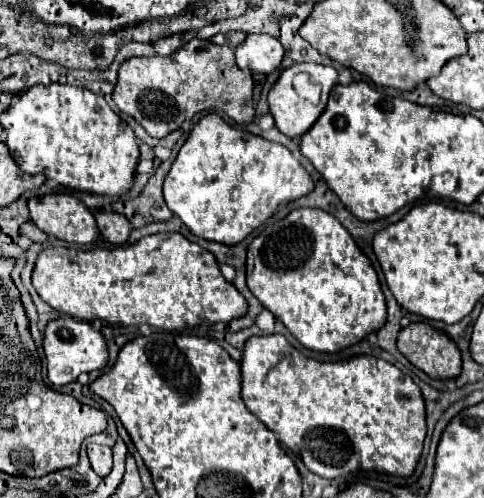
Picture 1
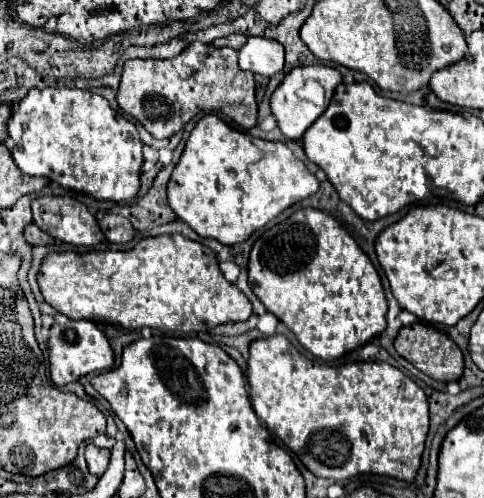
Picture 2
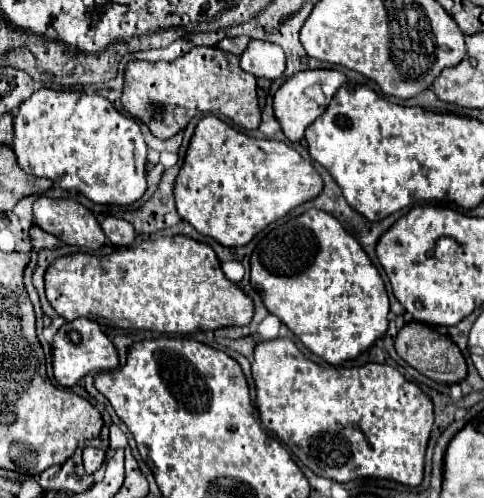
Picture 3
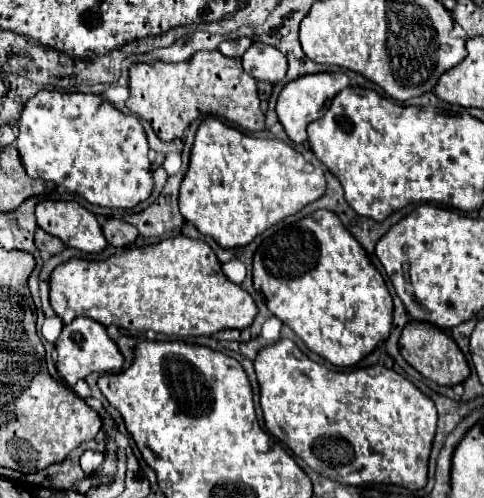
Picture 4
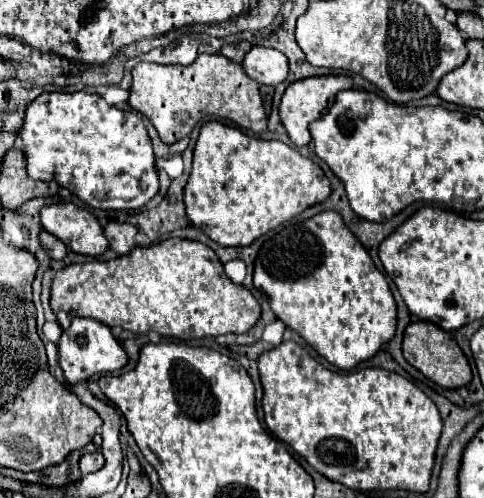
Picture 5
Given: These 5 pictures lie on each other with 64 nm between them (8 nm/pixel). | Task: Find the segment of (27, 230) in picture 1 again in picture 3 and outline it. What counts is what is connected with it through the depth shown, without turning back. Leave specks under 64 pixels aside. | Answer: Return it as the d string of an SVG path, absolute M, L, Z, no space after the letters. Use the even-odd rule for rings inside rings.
M36 224L30 230L30 238L32 238L32 246L36 250L54 250L58 246L58 238L44 232L44 230L40 230Z

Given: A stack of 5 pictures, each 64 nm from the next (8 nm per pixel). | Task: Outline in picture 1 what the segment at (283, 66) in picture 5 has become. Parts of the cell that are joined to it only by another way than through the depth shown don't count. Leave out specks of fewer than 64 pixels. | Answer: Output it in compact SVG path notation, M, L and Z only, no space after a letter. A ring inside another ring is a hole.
M252 34L236 48L236 64L242 70L252 70L260 74L270 74L280 68L284 58L284 48L280 42L268 34Z

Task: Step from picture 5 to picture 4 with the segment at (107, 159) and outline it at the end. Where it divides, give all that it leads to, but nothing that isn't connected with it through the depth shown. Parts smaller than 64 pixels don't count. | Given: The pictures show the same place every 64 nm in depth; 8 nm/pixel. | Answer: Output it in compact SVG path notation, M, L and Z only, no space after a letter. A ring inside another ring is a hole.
M40 90L20 118L16 148L28 176L52 180L104 208L134 208L154 190L148 140L140 120L114 108L104 96Z

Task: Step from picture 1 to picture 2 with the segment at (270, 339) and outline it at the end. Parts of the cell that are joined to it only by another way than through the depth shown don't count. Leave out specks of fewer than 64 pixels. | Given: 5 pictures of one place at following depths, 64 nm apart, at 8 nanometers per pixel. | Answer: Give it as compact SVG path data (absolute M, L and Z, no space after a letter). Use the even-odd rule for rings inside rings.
M270 336L270 338L260 338L250 344L250 358L248 358L248 382L252 388L252 408L256 416L268 426L268 430L280 438L284 446L288 446L300 460L302 464L314 474L330 480L346 480L356 474L380 474L380 476L392 476L404 482L412 482L416 478L416 472L420 470L420 458L424 452L424 442L428 436L430 428L430 416L428 416L428 398L420 386L416 386L408 376L404 376L400 370L386 362L352 362L352 364L342 364L342 366L328 366L328 364L318 364L308 360L304 354L300 354L294 344L286 336Z

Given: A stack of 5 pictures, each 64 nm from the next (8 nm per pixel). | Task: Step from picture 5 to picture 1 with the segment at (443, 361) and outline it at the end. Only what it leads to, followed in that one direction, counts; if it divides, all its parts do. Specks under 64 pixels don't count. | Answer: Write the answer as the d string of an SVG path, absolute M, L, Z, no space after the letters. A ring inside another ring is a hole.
M412 322L402 328L396 348L430 378L450 380L462 370L458 346L426 322Z

